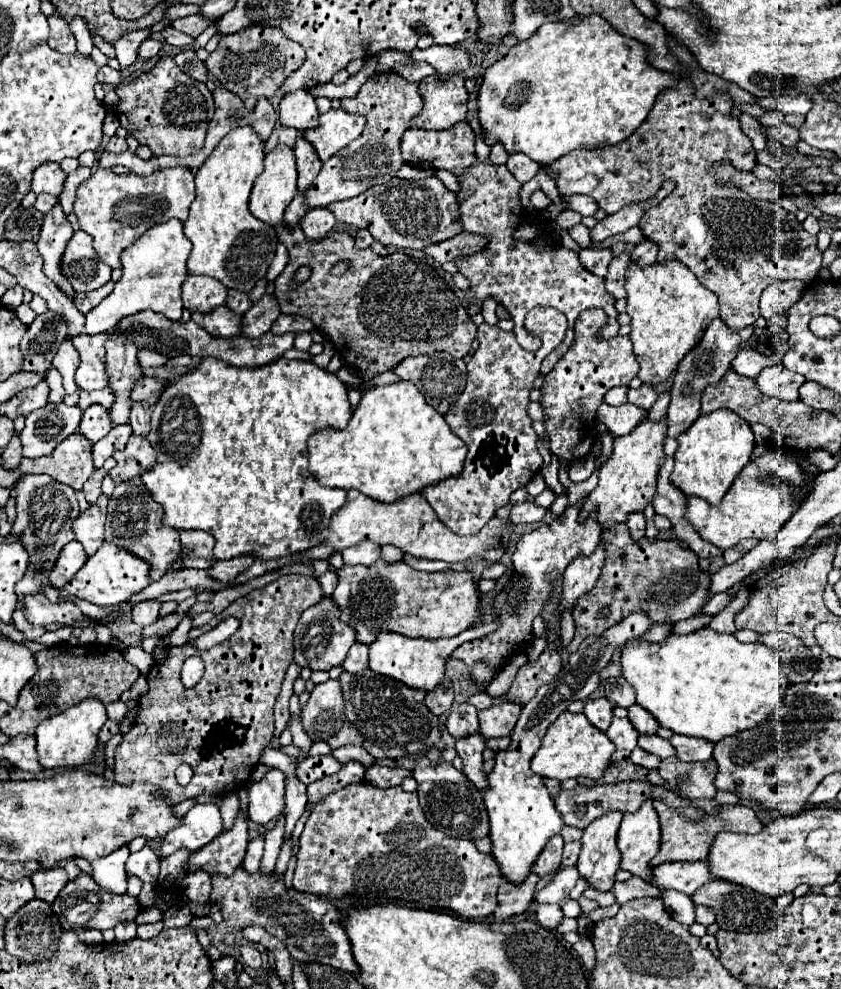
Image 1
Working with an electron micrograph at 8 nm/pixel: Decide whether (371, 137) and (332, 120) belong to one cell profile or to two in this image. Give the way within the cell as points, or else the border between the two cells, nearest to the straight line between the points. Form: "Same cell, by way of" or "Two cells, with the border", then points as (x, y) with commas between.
Two cells, with the border (322, 162), (328, 161), (338, 152), (342, 152), (344, 148), (347, 148), (347, 145), (350, 145), (364, 131), (366, 116), (347, 113), (342, 108)

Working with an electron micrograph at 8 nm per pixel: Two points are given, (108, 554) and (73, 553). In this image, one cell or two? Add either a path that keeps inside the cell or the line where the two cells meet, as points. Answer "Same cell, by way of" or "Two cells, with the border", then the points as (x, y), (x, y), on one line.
Two cells, with the border (61, 590), (88, 561), (88, 557)

